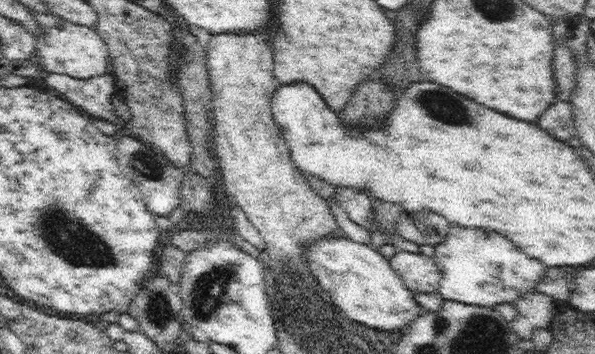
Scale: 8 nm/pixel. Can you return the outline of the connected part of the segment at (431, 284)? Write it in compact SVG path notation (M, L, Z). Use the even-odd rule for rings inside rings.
M403 250L395 253L389 259L389 263L413 294L429 294L431 291L438 291L440 271L433 257Z

